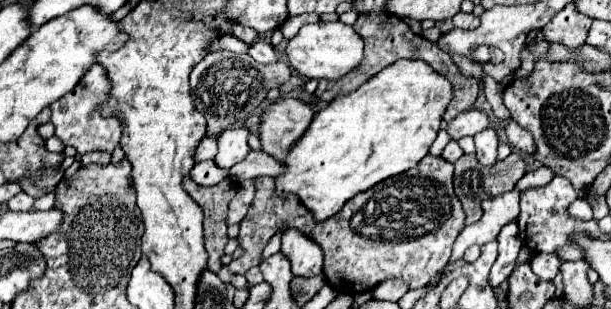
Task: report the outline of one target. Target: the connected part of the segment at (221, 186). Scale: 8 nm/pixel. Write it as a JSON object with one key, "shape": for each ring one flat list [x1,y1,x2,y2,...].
{"shape":[[185,176,183,188,201,206,205,214,203,226,205,226,205,240,207,240,207,252,209,252,207,268,217,274,223,266,221,258,225,256,225,244,229,240,227,206,233,200,233,194,237,194,237,182,233,182,231,178,225,178,215,186,199,186,191,180,191,176]]}

